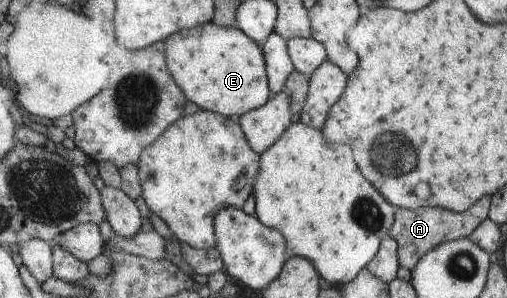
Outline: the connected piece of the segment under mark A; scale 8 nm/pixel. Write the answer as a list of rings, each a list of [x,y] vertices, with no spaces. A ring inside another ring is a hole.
[[[482,196],[463,212],[456,213],[439,207],[419,207],[414,209],[396,207],[395,222],[392,224],[388,237],[393,237],[399,245],[400,266],[411,270],[424,258],[426,252],[439,246],[445,241],[452,241],[468,237],[483,223],[489,212],[491,196]]]

